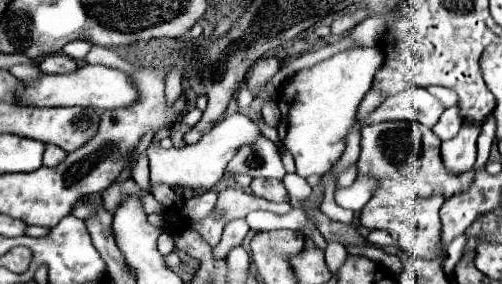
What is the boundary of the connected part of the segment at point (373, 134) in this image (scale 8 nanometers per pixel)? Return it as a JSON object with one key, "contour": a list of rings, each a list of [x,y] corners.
{"contour":[[[388,121],[388,123],[372,123],[362,127],[362,153],[358,159],[358,173],[370,173],[380,179],[380,187],[376,195],[366,203],[366,207],[360,213],[360,223],[368,229],[386,229],[396,235],[400,249],[412,257],[422,259],[436,259],[438,257],[438,245],[442,241],[442,221],[440,221],[440,207],[442,203],[458,193],[464,193],[472,181],[474,171],[468,173],[448,173],[440,159],[440,139],[432,133],[432,129],[422,127],[422,139],[420,139],[420,123],[416,121]]]}

